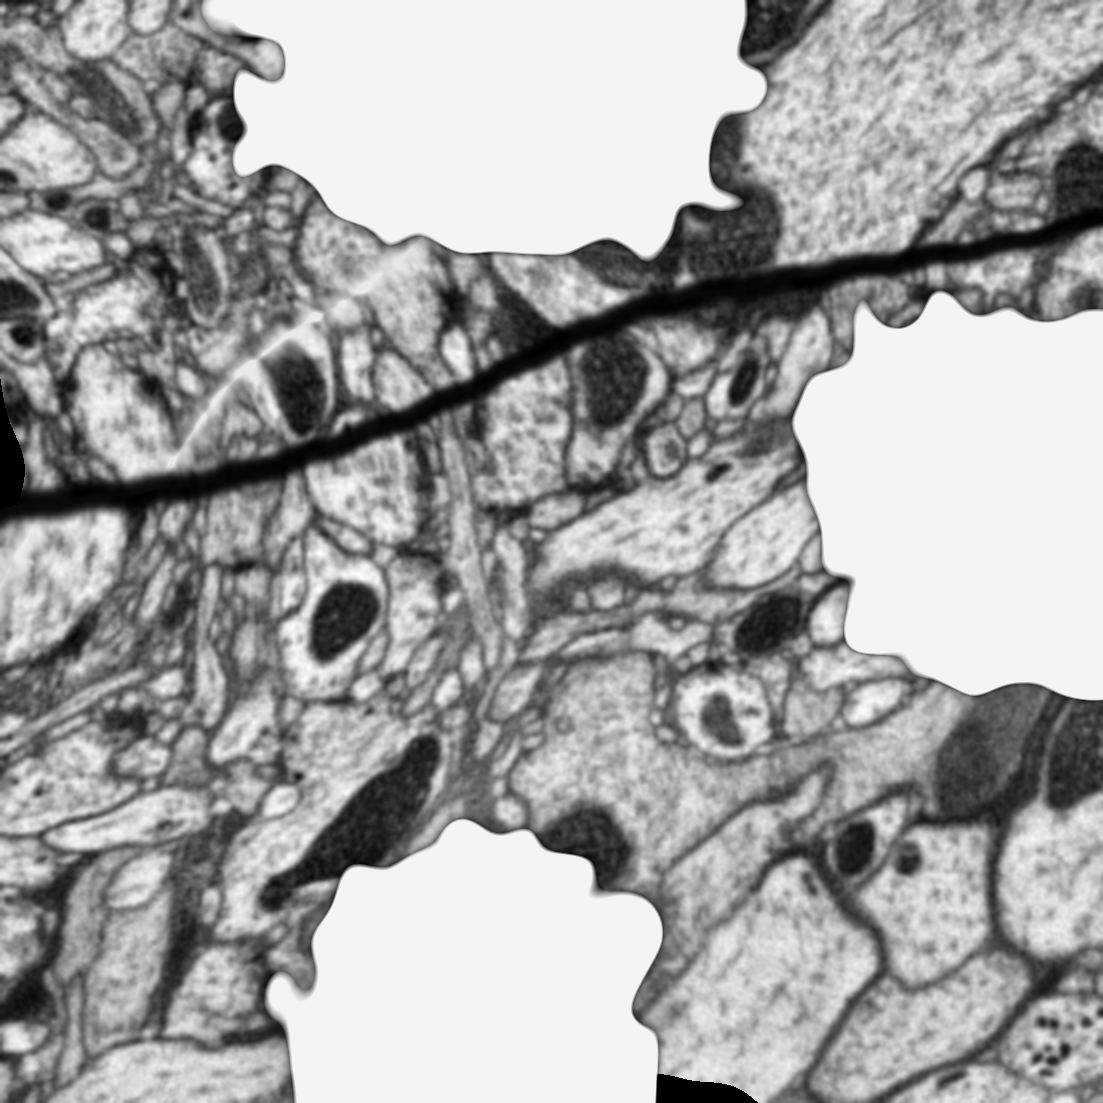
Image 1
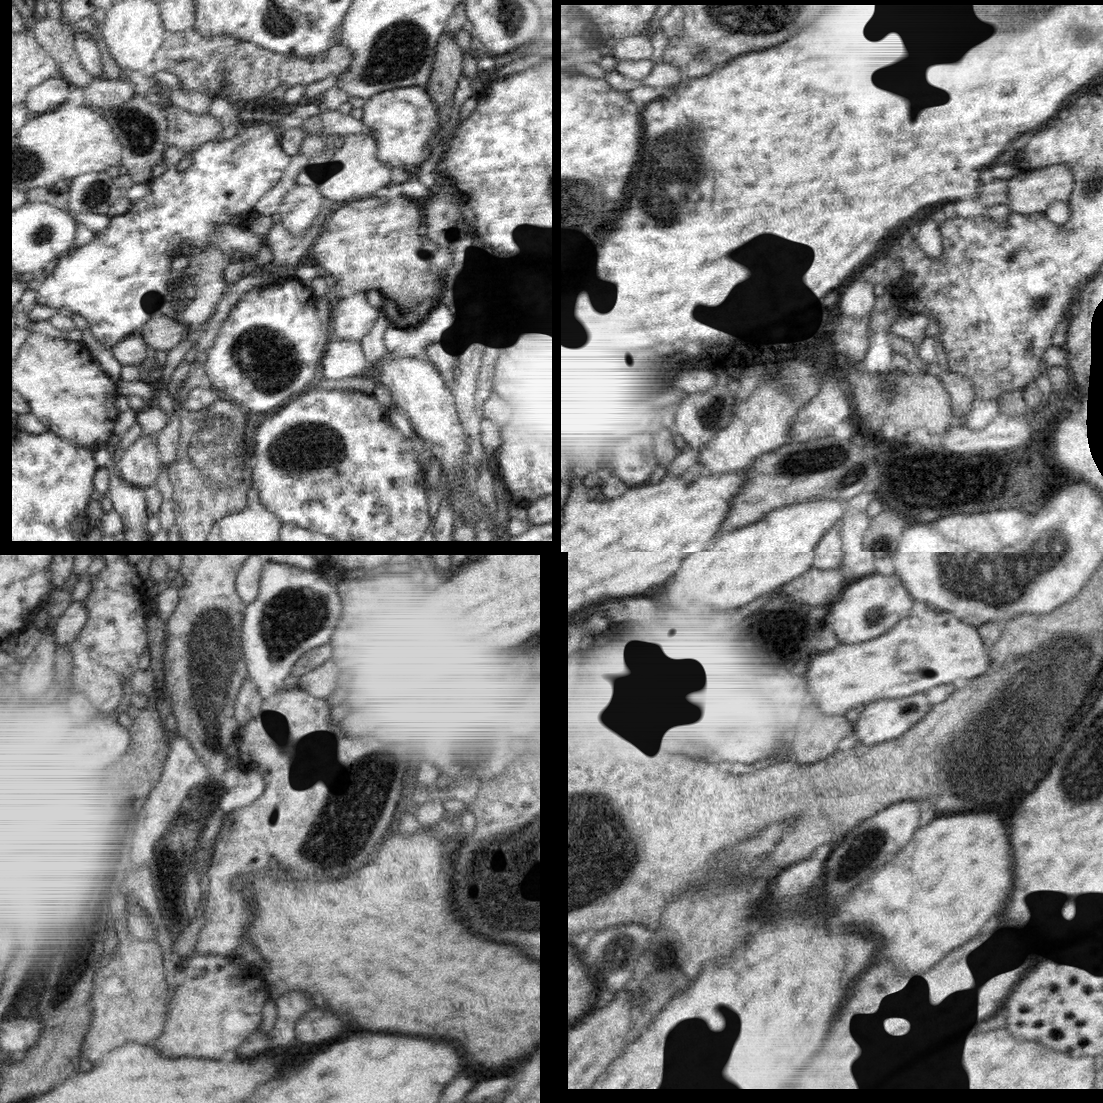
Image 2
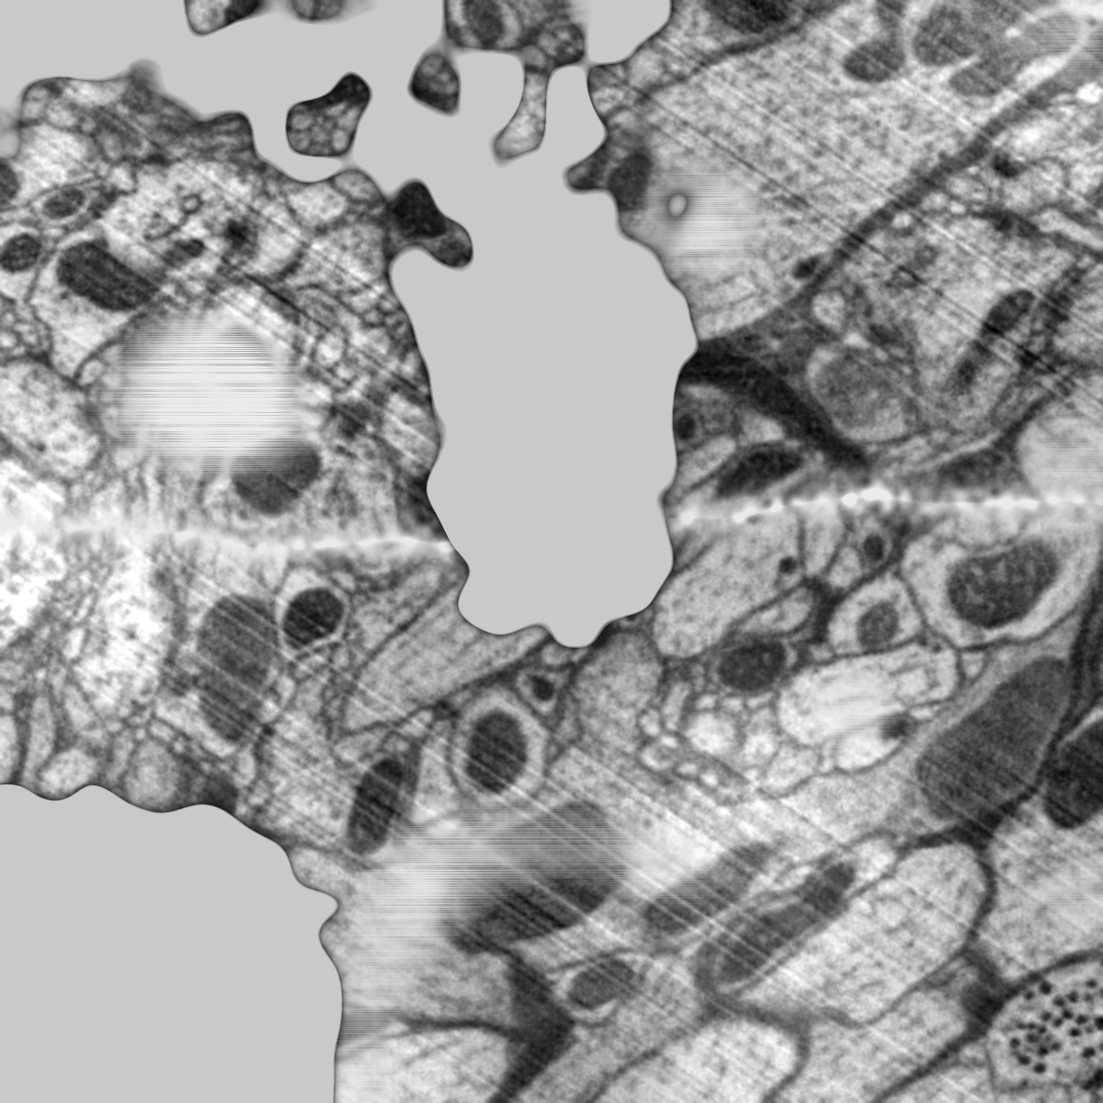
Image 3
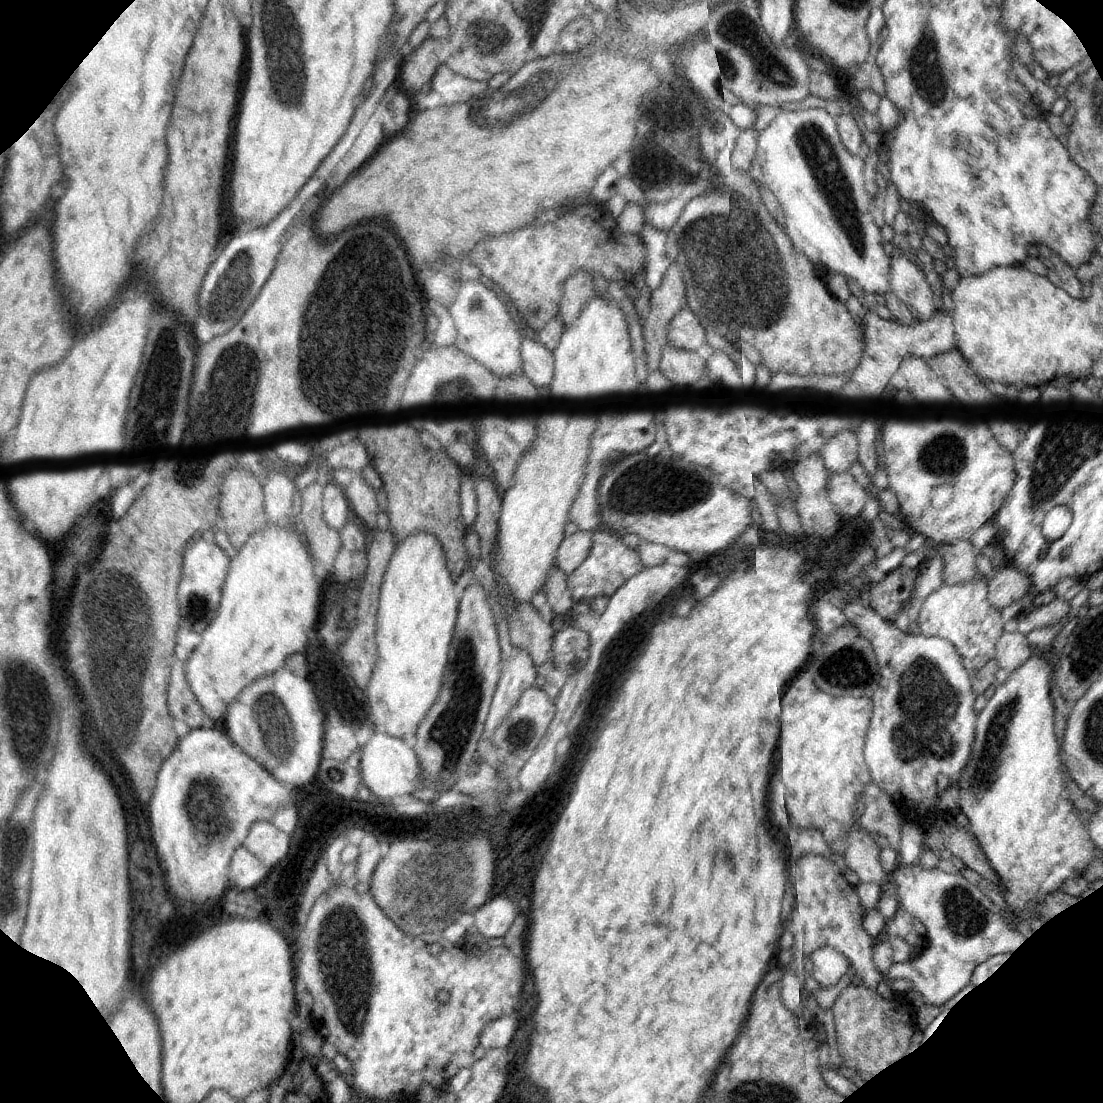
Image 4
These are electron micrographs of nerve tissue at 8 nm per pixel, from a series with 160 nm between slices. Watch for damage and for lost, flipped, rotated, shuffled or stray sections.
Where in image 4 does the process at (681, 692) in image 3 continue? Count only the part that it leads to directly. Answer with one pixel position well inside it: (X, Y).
(360, 497)

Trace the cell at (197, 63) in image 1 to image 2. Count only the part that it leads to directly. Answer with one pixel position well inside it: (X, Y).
(230, 68)

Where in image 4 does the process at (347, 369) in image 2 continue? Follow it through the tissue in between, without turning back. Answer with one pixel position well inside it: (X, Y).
(838, 451)

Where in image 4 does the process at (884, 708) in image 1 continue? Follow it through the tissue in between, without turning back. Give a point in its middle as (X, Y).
(205, 564)

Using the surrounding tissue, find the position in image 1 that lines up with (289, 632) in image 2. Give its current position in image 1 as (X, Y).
(329, 641)

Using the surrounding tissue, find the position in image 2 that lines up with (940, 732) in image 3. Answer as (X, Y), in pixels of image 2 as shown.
(946, 717)

